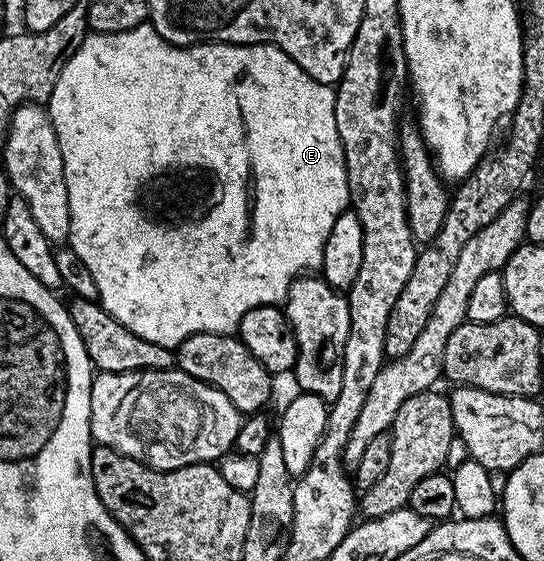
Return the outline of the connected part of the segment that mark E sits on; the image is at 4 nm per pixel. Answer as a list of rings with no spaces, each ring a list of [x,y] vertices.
[[[148,23],[118,33],[90,32],[89,36],[83,39],[79,51],[75,51],[75,55],[71,55],[71,59],[67,59],[63,71],[59,71],[59,79],[55,83],[55,91],[51,91],[49,96],[47,110],[53,122],[55,135],[58,137],[59,150],[62,151],[63,163],[65,164],[63,173],[66,175],[71,217],[67,245],[83,261],[87,270],[91,271],[91,276],[95,279],[98,288],[97,301],[101,308],[106,309],[115,319],[119,319],[119,323],[123,323],[123,327],[127,327],[135,335],[139,335],[151,343],[159,343],[163,347],[176,350],[177,346],[183,343],[183,339],[187,339],[196,333],[232,334],[243,319],[243,315],[247,315],[247,311],[251,311],[255,307],[260,305],[280,306],[289,293],[290,283],[306,271],[312,270],[309,269],[312,265],[313,268],[320,266],[323,259],[323,247],[327,243],[327,235],[331,235],[331,227],[335,224],[335,219],[339,219],[339,215],[350,208],[347,167],[345,166],[343,147],[339,139],[339,127],[335,127],[336,98],[334,86],[324,85],[315,79],[311,79],[311,75],[307,75],[307,71],[303,71],[303,67],[299,67],[299,63],[295,63],[276,45],[226,45],[224,43],[172,45],[167,43],[167,39],[158,35],[153,30],[153,26]]]

